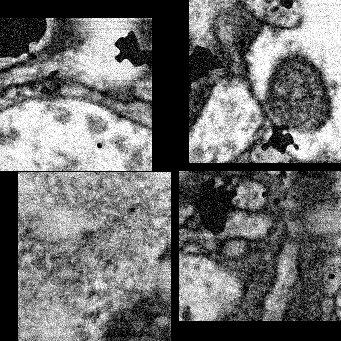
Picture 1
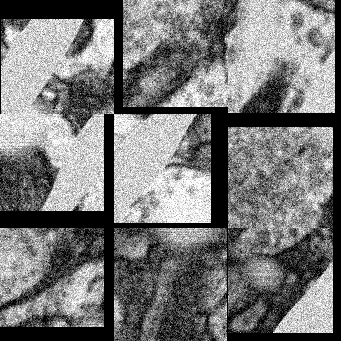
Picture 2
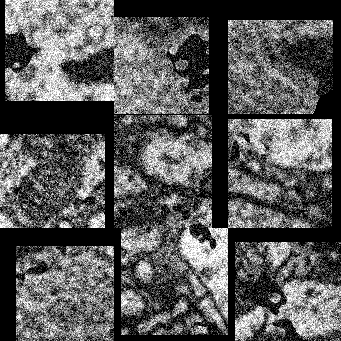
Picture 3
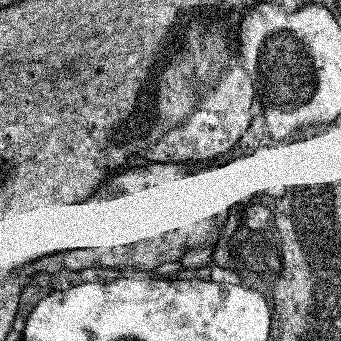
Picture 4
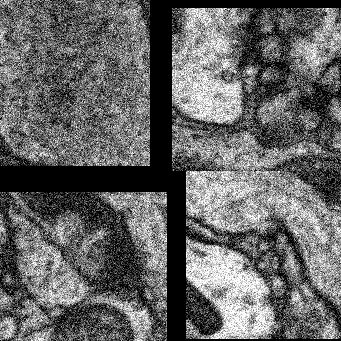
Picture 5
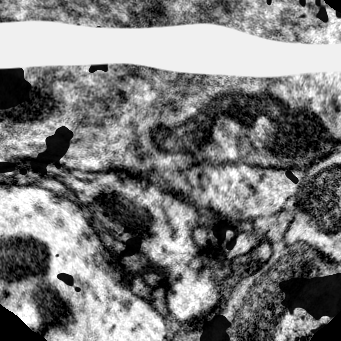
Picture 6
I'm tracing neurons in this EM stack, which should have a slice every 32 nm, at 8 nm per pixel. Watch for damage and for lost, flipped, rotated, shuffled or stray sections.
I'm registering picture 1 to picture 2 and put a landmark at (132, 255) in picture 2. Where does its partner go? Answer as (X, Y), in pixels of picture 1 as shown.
(252, 235)

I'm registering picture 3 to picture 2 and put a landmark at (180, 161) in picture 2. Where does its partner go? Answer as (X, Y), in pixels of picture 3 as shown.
(195, 279)

